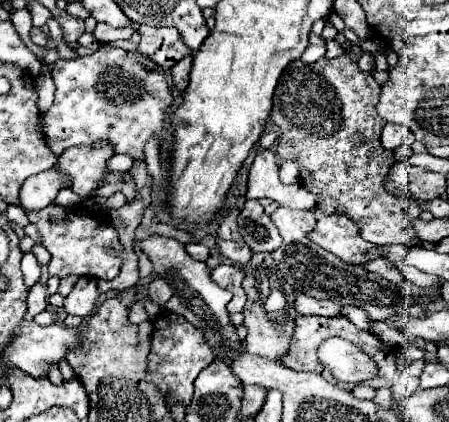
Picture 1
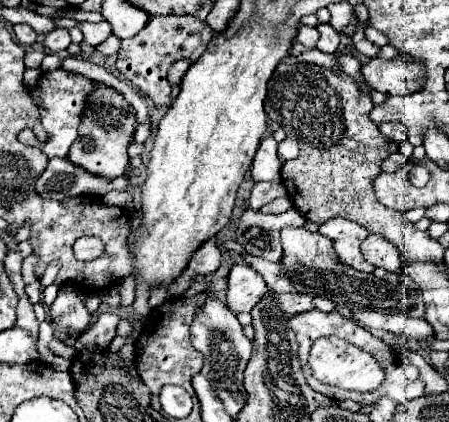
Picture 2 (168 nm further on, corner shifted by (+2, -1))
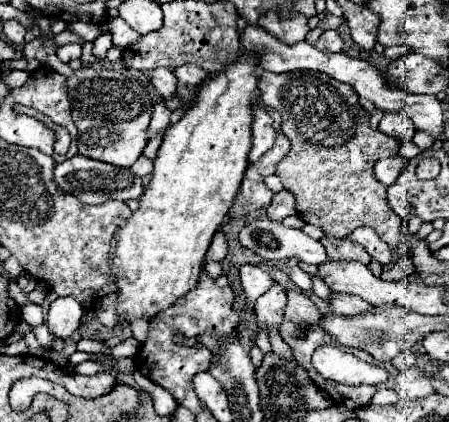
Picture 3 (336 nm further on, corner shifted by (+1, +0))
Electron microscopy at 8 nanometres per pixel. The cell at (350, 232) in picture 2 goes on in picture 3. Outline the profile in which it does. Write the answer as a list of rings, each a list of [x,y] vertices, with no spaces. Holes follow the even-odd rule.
[[[323,236],[321,238],[321,244],[327,248],[327,256],[329,258],[337,258],[337,260],[357,260],[357,262],[363,262],[365,266],[369,266],[369,270],[375,274],[375,276],[381,276],[383,272],[383,266],[373,260],[367,250],[357,244],[357,242],[351,242],[347,238],[331,238],[331,236]]]

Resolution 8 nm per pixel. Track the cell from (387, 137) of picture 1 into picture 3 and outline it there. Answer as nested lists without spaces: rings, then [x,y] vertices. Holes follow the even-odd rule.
[[[385,112],[383,120],[379,122],[379,130],[387,136],[397,138],[399,142],[409,142],[415,134],[415,128],[411,126],[411,120],[405,112]]]

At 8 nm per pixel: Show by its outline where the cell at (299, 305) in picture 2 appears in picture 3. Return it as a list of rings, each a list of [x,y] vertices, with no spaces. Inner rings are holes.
[[[273,284],[257,302],[255,302],[255,312],[257,312],[257,322],[259,326],[267,328],[269,326],[279,326],[283,321],[283,312],[285,312],[287,296],[279,284]]]

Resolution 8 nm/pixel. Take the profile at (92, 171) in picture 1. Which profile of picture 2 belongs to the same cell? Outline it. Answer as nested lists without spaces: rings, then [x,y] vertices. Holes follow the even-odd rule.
[[[98,83],[96,89],[90,93],[82,121],[80,131],[86,135],[80,135],[74,145],[70,147],[70,161],[94,175],[102,175],[106,179],[114,179],[124,175],[124,169],[128,165],[128,145],[134,141],[136,131],[136,111],[132,105],[124,99],[124,95],[112,87],[106,87],[104,83]]]

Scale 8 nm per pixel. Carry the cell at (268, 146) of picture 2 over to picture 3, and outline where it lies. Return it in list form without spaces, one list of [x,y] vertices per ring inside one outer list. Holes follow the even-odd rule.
[[[255,106],[255,120],[253,120],[253,146],[249,152],[249,162],[257,162],[271,146],[275,144],[275,130],[273,130],[273,120],[267,114],[265,108]]]

